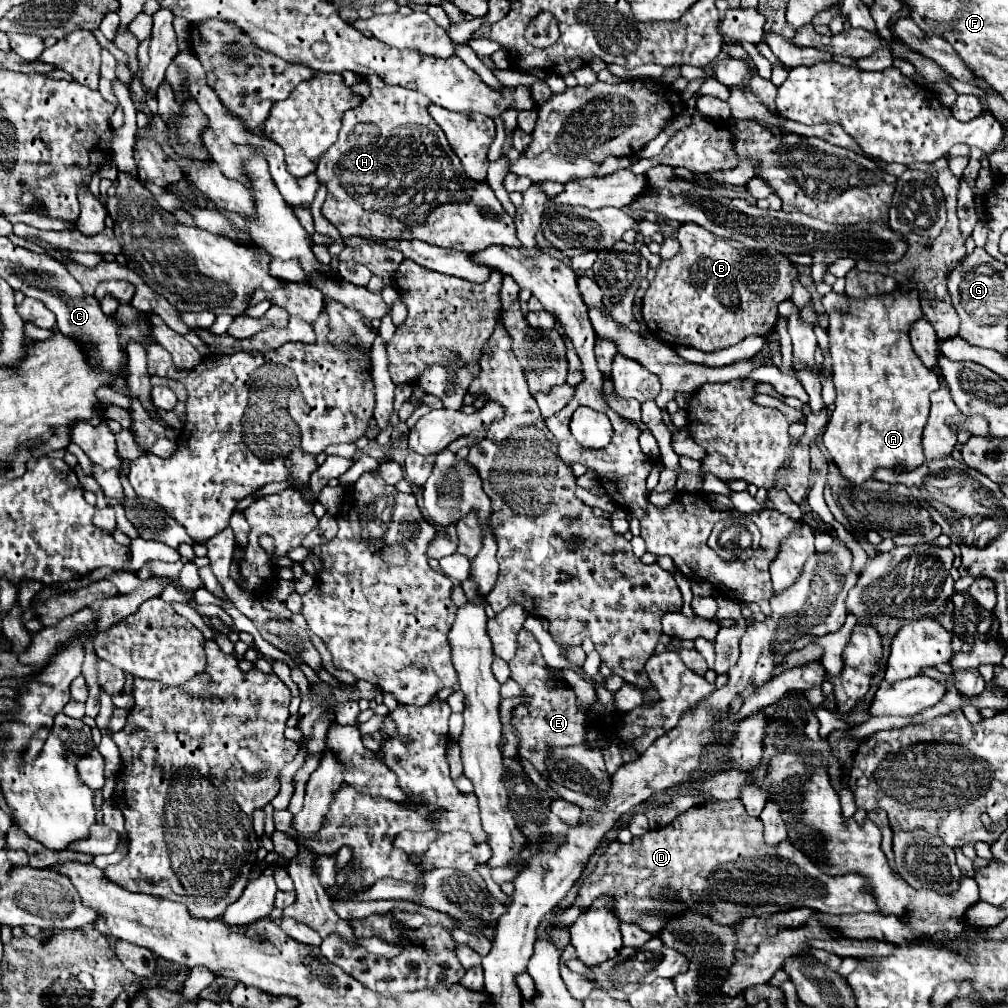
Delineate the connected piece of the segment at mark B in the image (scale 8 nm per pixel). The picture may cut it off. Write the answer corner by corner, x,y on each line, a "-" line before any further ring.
682,223
676,239
680,241
680,251
674,259
662,261
652,279
642,305
642,315
648,331
668,345
686,343
703,352
713,352
724,347
732,347
744,341
748,335
770,335
776,331
778,305
780,301
792,297
792,281
800,277
796,265
780,253
754,251
738,241
726,241
710,235
704,227
696,223

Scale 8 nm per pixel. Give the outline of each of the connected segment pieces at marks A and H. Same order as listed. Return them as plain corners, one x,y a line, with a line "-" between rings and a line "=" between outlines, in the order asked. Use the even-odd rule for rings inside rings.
914,285
910,287
912,289
908,295
896,291
894,295
870,297
866,301
848,299
850,311
846,315
830,315
830,351
834,359
836,409
830,415
822,437
834,465
850,485
866,483
880,467
894,469
900,463
904,471
910,473
926,461
926,453
922,451
922,431
930,415
930,393
938,389
938,375
922,367
922,361
914,355
910,345
908,327
922,317
918,291
=
366,79
366,83
370,87
370,95
362,99
360,107
346,111
338,141
322,155
318,163
320,181
324,181
328,189
322,215
338,227
340,235
408,239
408,241
420,239
436,247
470,251
470,253
482,251
488,245
518,247
520,243
518,237
514,235
514,221
512,217
508,217
508,213
496,199
492,187
488,183
472,183
472,179
466,179
466,175
462,175
462,165
458,155
454,155
444,131
428,115
426,105
430,101
426,99
426,95
404,87
396,89
388,83
382,83
382,79
-
356,113
380,113
380,115
374,117
374,121
360,121
362,117
358,117
-
438,153
446,155
446,161
438,161
-
366,191
374,191
376,199
378,195
382,195
386,203
382,201
380,207
368,209
366,203
374,203
374,199
370,199
-
422,205
428,205
428,211
424,211

